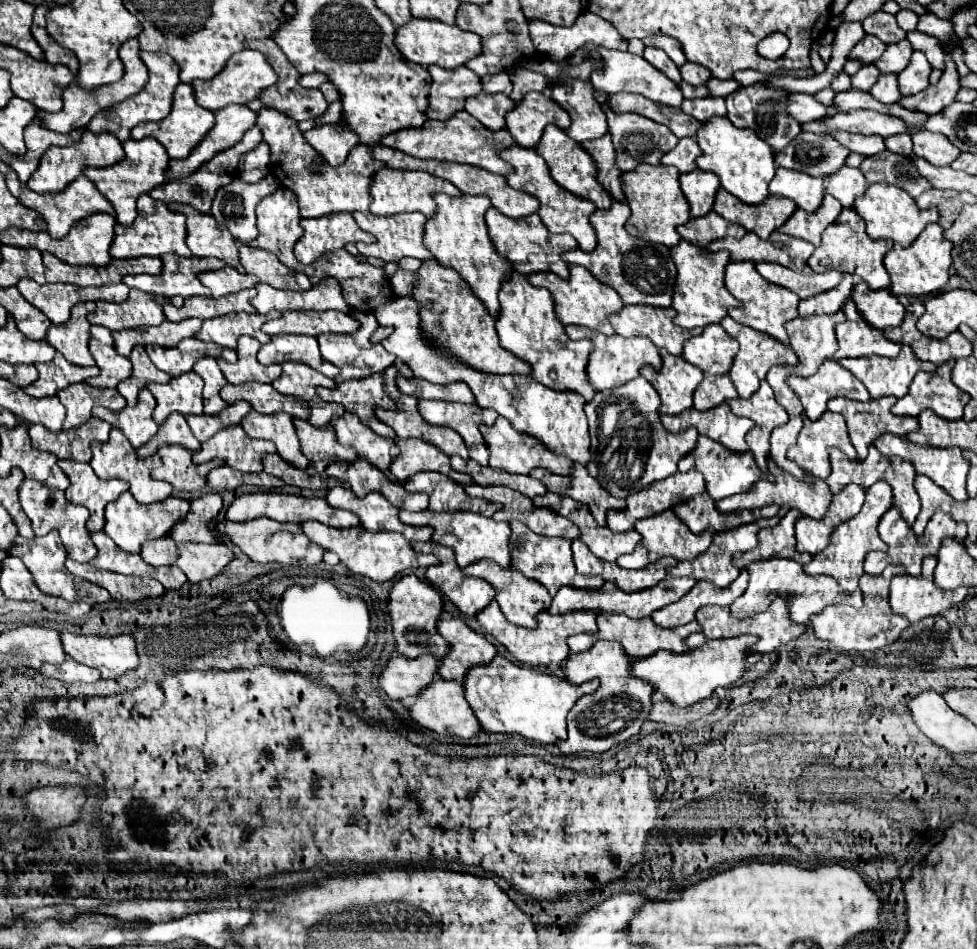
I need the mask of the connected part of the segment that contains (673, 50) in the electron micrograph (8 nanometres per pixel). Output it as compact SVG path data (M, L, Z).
M657 36L657 38L645 38L643 40L645 46L655 46L655 48L661 48L669 54L669 58L677 64L677 66L683 66L687 62L685 54L681 52L681 44L675 40L675 38L665 38L665 36Z

